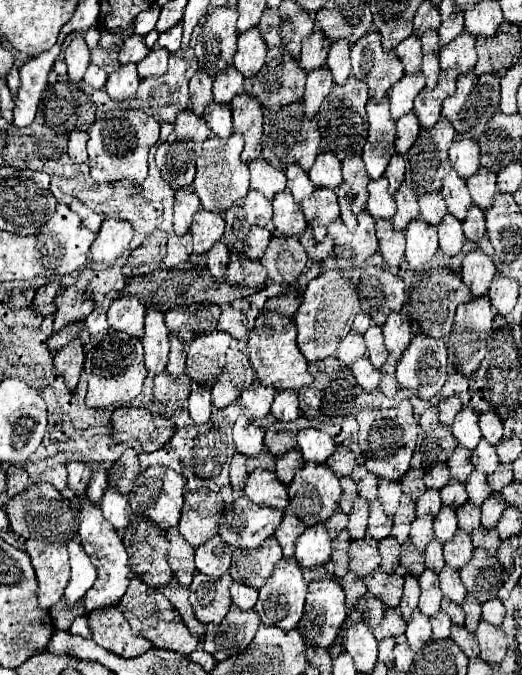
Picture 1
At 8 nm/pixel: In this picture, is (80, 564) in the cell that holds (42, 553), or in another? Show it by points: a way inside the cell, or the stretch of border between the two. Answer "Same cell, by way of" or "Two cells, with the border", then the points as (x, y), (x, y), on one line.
Two cells, with the border (63, 598), (64, 589), (67, 587), (67, 584), (70, 580), (70, 562), (66, 543)

